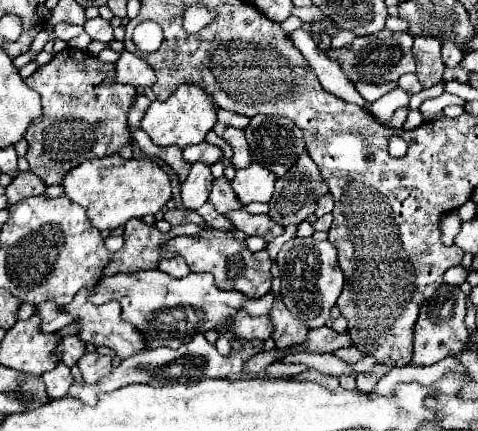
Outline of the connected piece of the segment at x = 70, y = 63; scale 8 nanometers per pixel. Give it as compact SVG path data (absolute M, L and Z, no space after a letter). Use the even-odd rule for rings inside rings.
M65 48L51 62L39 66L25 84L41 94L43 116L31 122L25 140L29 142L29 170L37 174L45 186L61 184L63 176L91 158L119 154L131 158L131 136L127 126L127 110L133 102L135 88L123 84L99 86L103 78L113 74L113 64L97 62L89 52Z

